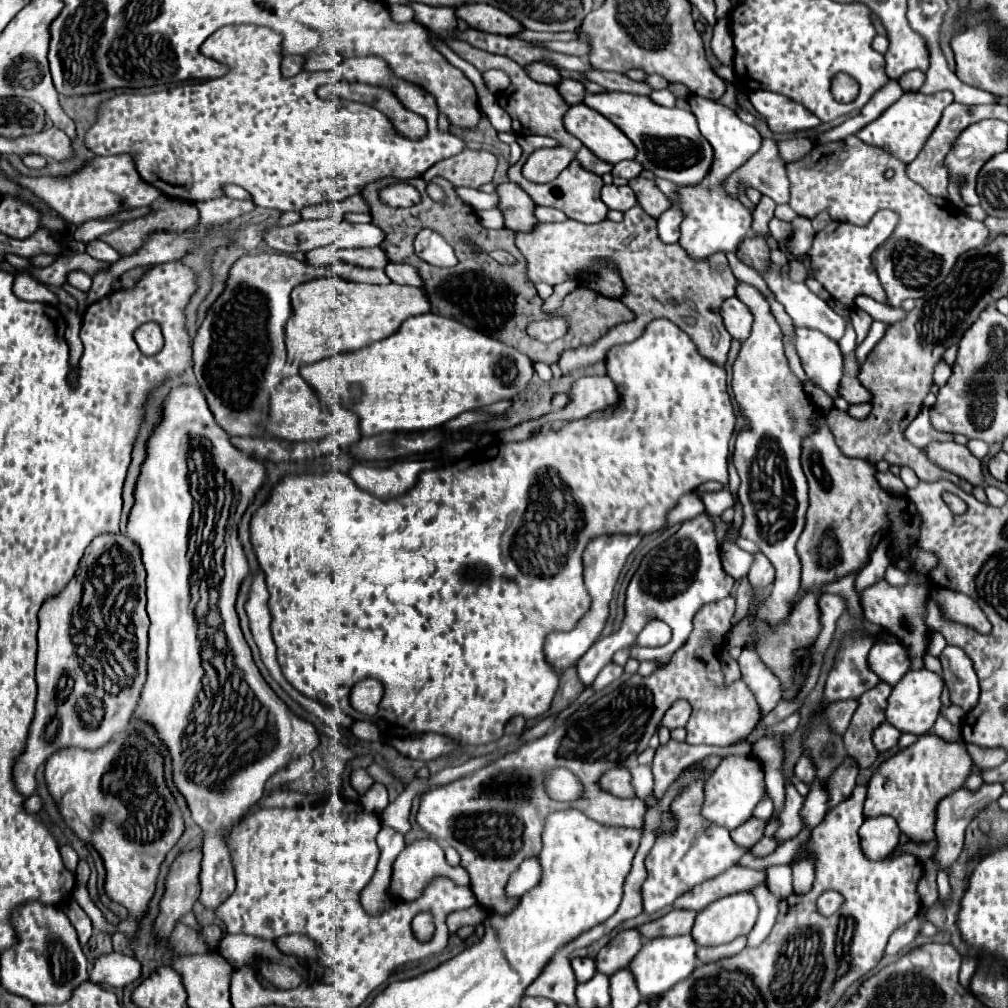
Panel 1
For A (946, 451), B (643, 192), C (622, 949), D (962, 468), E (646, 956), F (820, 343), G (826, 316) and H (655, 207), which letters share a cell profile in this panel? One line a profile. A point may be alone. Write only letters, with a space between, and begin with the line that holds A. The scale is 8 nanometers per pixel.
A D
B H
C
E
F
G

